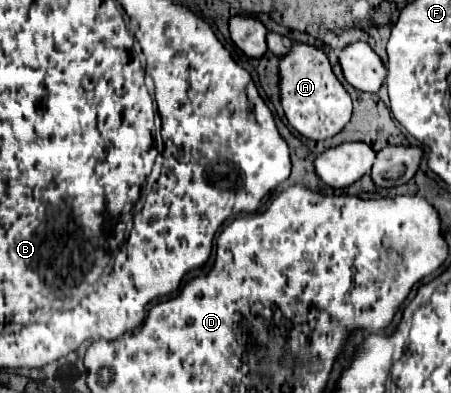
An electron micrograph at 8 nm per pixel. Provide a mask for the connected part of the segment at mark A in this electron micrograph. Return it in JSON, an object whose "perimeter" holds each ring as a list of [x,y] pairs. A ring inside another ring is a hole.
{"perimeter":[[[292,42],[292,48],[278,58],[280,102],[288,122],[306,138],[326,140],[336,136],[352,116],[352,100],[332,72],[326,54],[314,44]]]}

